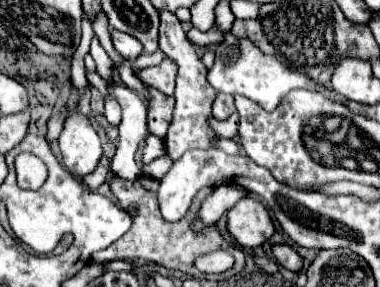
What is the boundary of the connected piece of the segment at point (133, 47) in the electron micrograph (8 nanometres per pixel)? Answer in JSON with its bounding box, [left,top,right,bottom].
[112,31,142,61]

